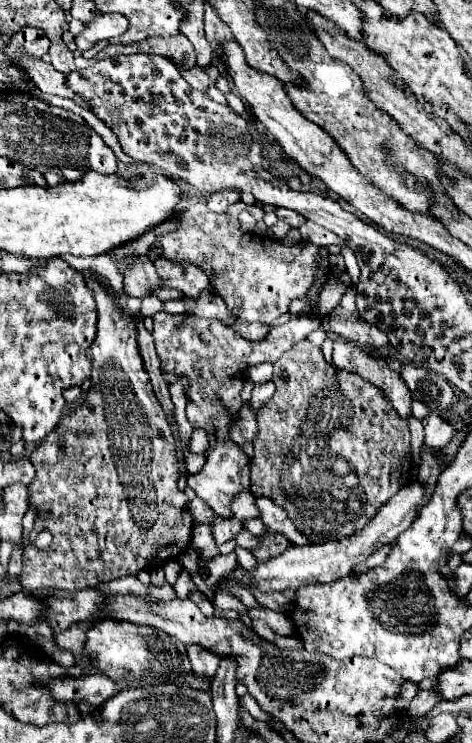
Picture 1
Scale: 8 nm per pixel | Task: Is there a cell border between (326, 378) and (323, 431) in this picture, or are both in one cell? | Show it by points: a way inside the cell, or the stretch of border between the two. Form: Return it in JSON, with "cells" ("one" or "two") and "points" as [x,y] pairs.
{"cells":"one","points":[[336,409],[329,428]]}

